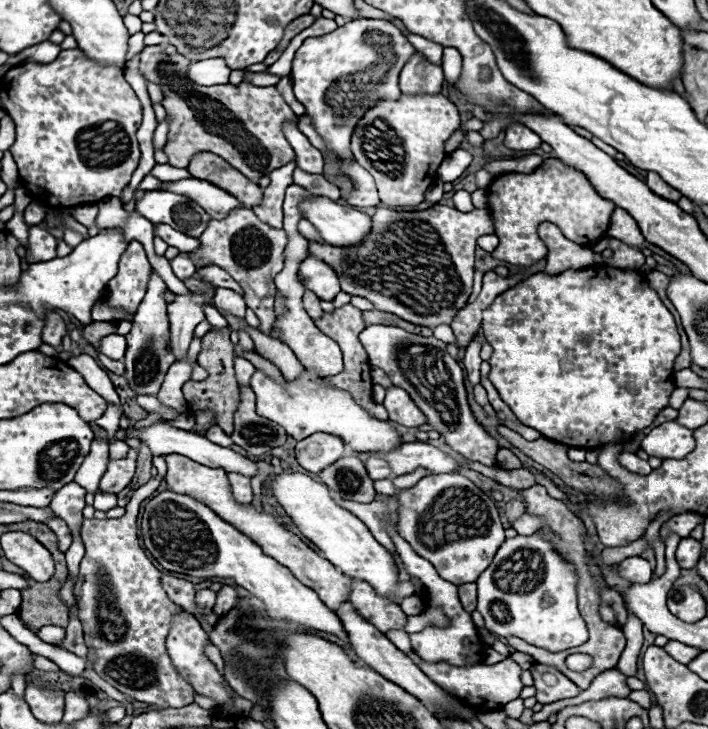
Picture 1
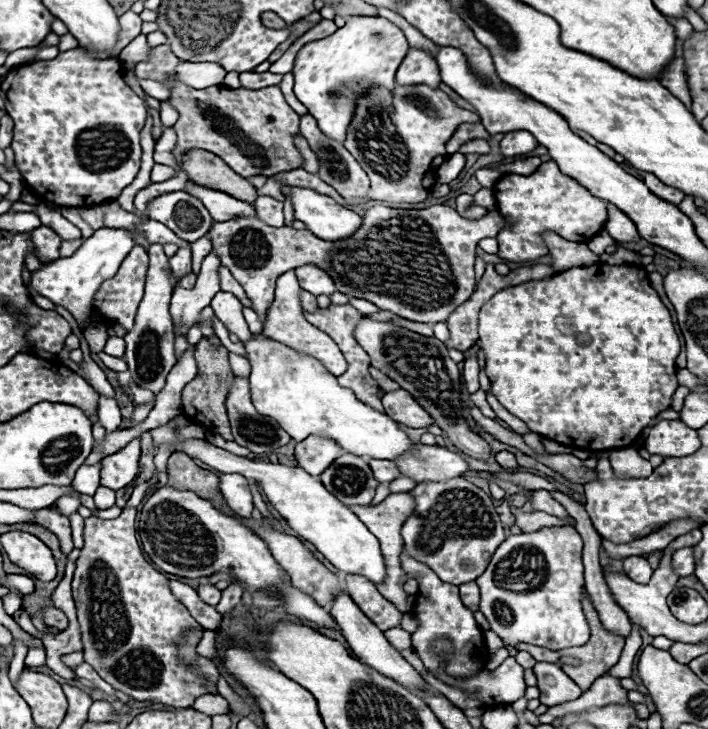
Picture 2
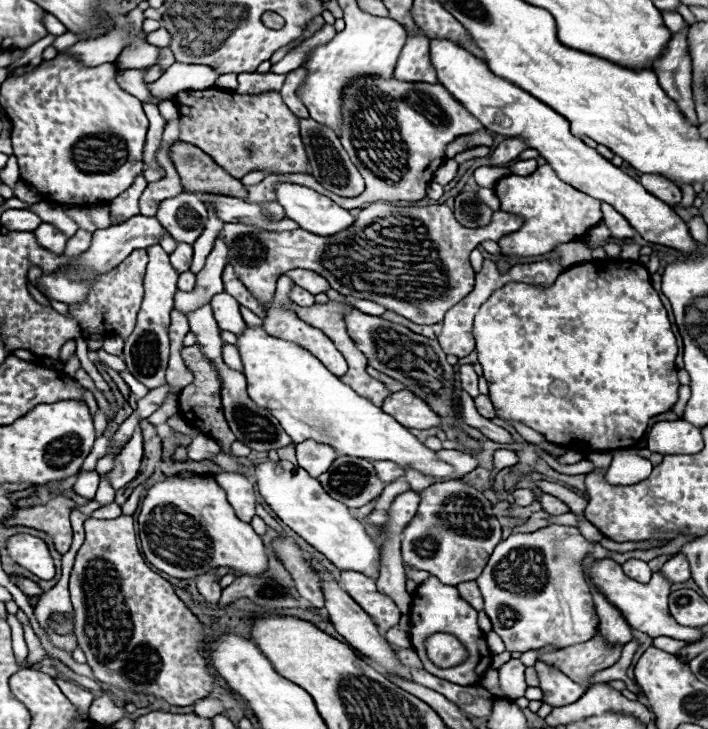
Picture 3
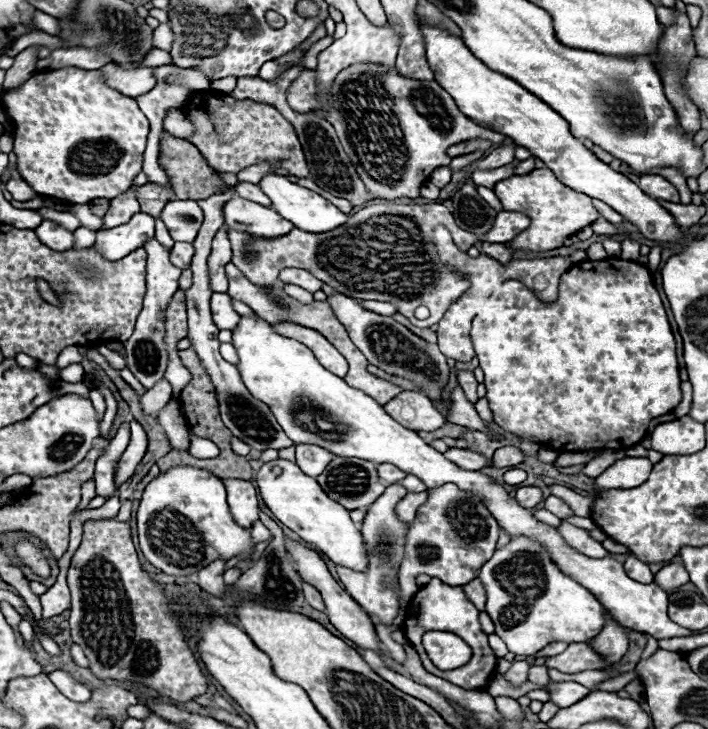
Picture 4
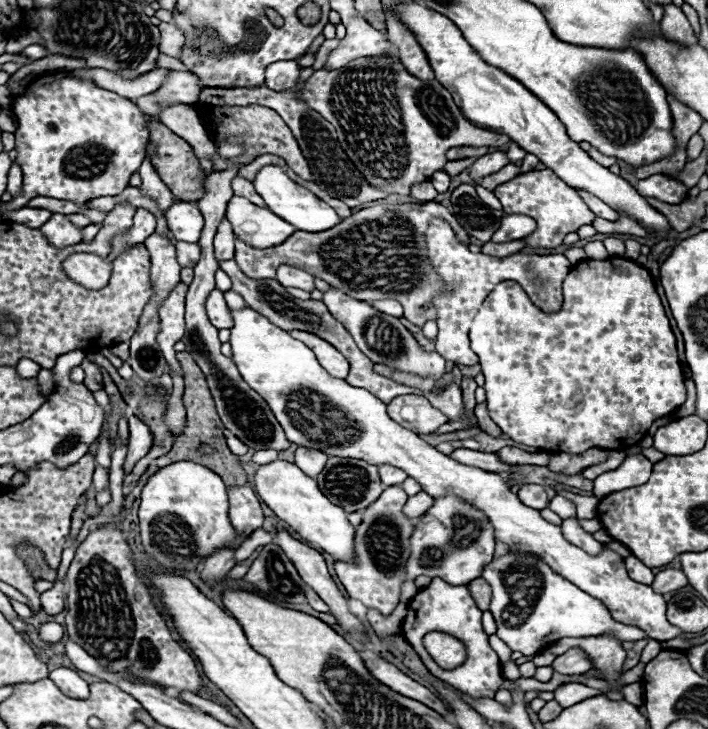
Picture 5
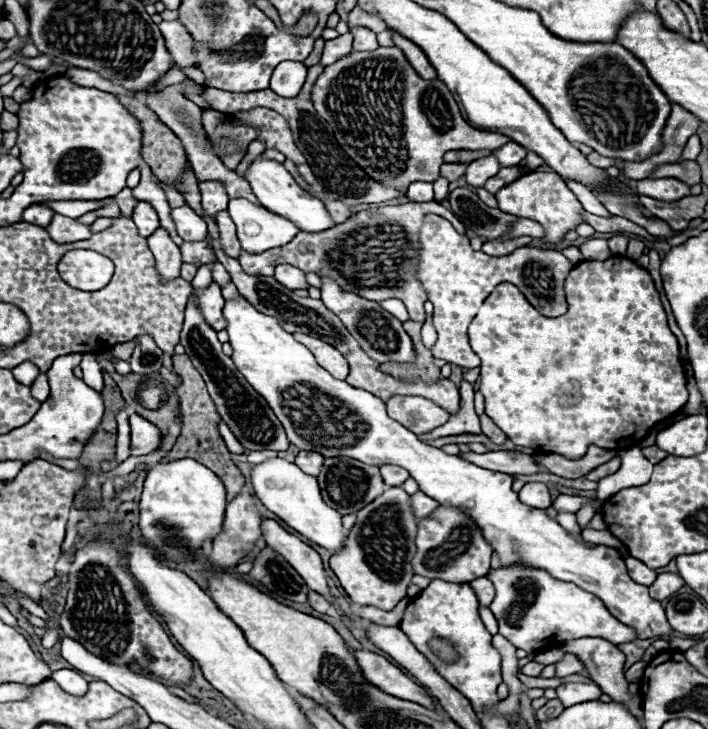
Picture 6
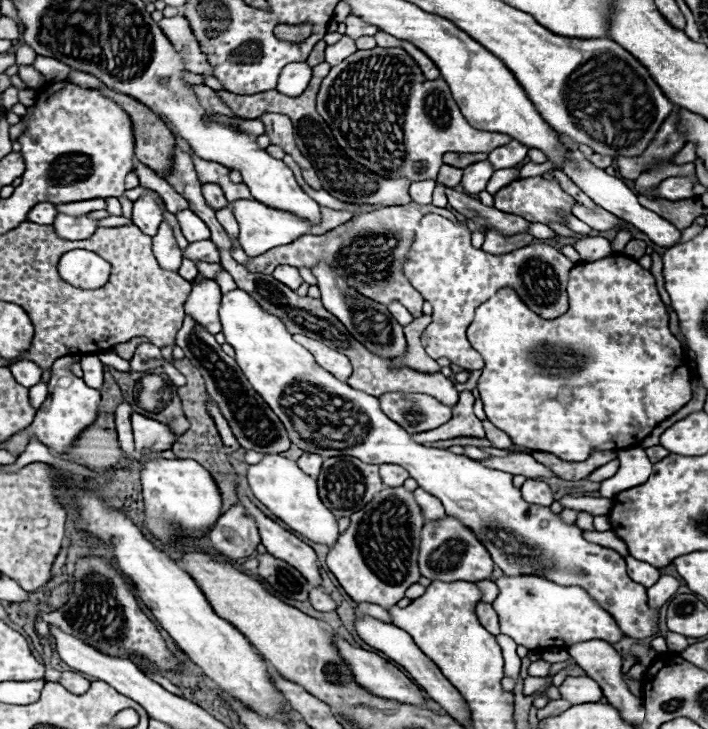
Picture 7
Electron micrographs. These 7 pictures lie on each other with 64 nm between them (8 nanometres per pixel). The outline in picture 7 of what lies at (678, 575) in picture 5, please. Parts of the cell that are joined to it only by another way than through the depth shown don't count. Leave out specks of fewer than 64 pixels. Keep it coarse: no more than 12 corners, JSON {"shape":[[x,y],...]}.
{"shape":[[662,576],[648,588],[648,606],[660,610],[676,590],[678,580]]}

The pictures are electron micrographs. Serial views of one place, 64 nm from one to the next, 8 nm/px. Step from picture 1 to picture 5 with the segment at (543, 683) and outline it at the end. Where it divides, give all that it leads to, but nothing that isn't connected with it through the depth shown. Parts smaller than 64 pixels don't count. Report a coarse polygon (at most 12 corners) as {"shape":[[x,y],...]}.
{"shape":[[560,684],[554,698],[562,708],[602,692],[584,684]]}

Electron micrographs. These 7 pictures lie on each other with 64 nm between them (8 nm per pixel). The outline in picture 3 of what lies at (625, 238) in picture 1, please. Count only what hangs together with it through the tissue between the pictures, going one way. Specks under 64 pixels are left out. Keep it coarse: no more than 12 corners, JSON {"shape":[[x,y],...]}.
{"shape":[[602,204],[604,222],[614,238],[632,238],[634,228],[610,204]]}

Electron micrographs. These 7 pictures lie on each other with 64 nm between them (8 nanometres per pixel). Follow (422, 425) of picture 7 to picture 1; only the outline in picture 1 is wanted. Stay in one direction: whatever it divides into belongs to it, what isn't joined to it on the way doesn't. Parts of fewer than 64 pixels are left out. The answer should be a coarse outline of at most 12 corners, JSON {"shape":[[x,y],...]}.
{"shape":[[388,388],[388,418],[408,428],[426,424],[426,416],[402,388]]}

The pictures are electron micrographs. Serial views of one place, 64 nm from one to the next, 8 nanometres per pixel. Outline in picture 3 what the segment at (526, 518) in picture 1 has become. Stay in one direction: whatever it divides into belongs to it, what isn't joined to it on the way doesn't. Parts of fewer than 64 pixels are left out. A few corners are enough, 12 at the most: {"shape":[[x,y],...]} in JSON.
{"shape":[[572,512],[550,516],[551,524],[578,527],[577,516]]}

